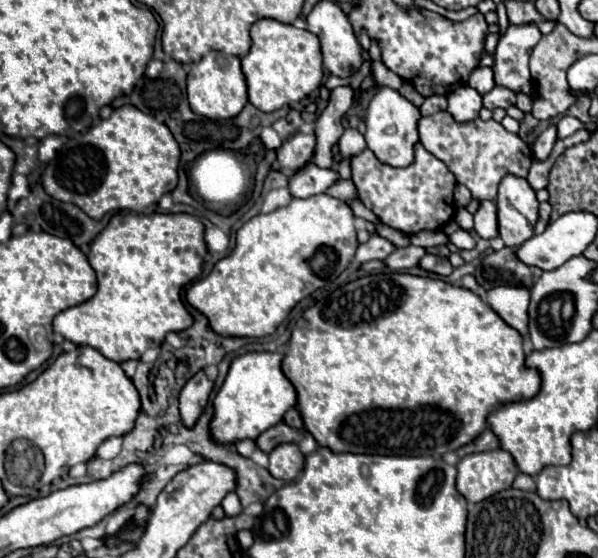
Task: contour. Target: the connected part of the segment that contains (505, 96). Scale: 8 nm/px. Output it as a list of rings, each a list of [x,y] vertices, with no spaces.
[[[494,87],[492,91],[488,91],[488,93],[484,95],[482,103],[484,103],[484,107],[490,109],[490,111],[496,109],[496,107],[508,109],[510,105],[516,103],[516,95],[514,95],[512,91],[508,91],[508,89],[504,89],[504,87]]]

